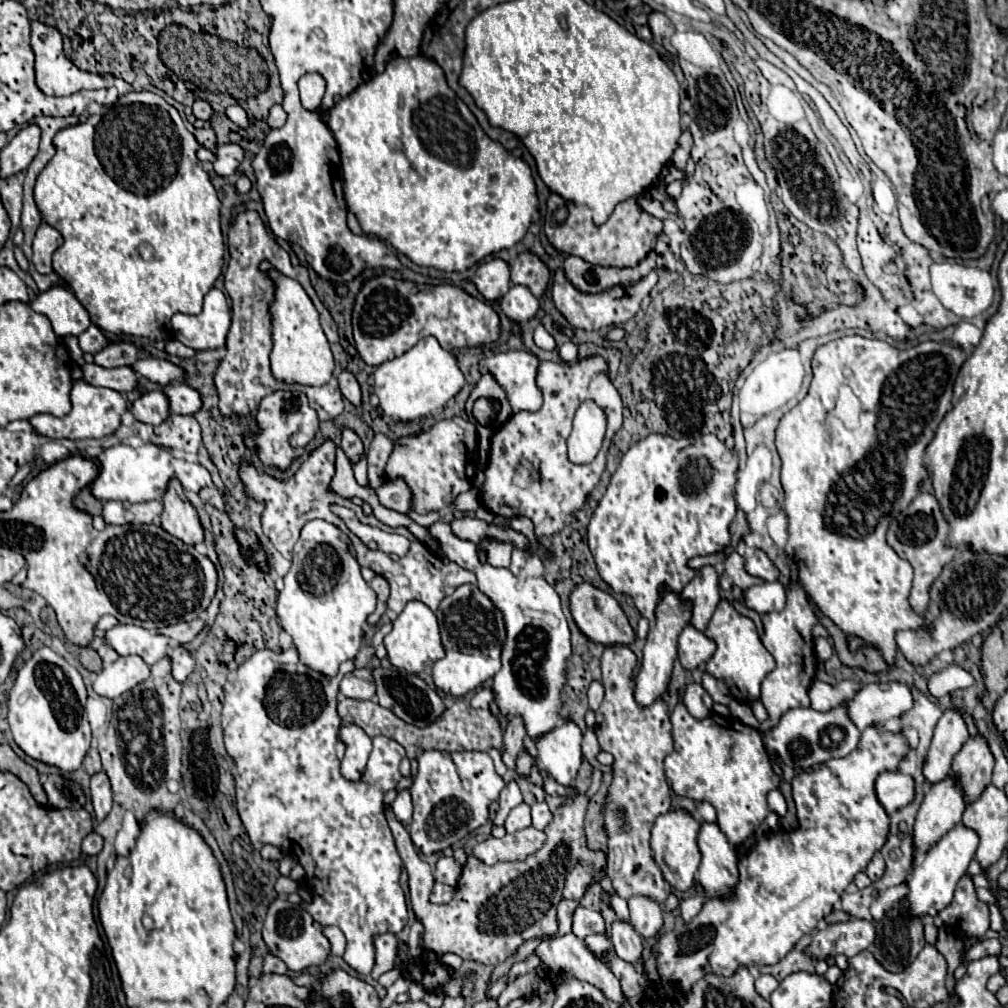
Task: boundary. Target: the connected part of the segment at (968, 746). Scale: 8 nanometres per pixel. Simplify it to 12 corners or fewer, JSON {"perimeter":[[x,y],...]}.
{"perimeter":[[968,737],[952,761],[966,803],[990,785],[986,737]]}

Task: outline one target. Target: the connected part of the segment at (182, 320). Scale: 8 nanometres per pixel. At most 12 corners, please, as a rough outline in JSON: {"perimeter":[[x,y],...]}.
{"perimeter":[[212,287],[198,315],[172,315],[174,337],[218,349],[230,329],[224,293]]}

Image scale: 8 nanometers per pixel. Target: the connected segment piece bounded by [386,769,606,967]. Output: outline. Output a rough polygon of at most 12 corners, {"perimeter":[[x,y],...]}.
{"perimeter":[[600,788],[554,811],[526,861],[468,857],[448,905],[388,805],[424,949],[494,967],[558,931],[566,873]]}

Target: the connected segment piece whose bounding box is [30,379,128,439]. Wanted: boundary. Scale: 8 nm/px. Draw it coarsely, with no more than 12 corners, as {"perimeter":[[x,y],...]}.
{"perimeter":[[74,383],[72,411],[34,415],[34,429],[52,439],[100,439],[120,427],[122,393]]}

